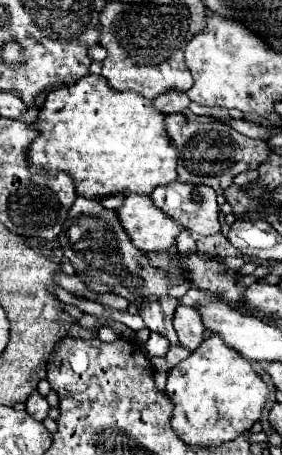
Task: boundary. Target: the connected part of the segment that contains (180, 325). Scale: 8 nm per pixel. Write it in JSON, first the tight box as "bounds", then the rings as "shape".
{"bounds":[174,305,204,351],"shape":[[[180,305],[176,309],[176,313],[174,313],[174,329],[178,333],[180,343],[188,351],[194,351],[204,339],[204,325],[202,325],[202,319],[198,317],[198,311],[194,307]]]}

